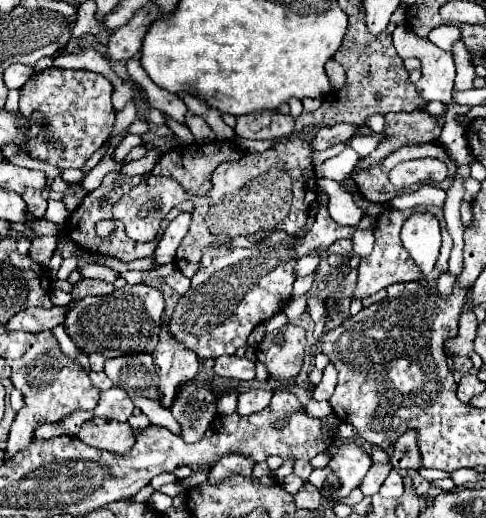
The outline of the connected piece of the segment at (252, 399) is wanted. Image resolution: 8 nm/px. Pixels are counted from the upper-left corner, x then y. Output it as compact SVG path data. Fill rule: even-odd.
M251 389L251 391L245 391L245 393L239 393L239 407L237 407L237 413L241 415L251 415L251 413L257 413L261 409L265 409L271 401L271 391L267 389Z

